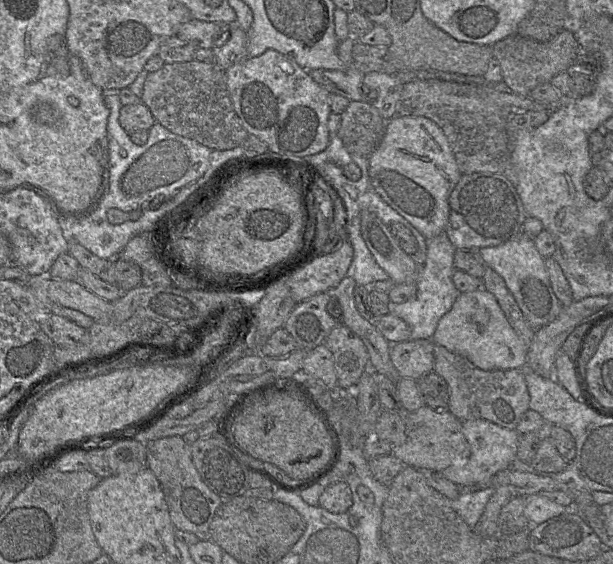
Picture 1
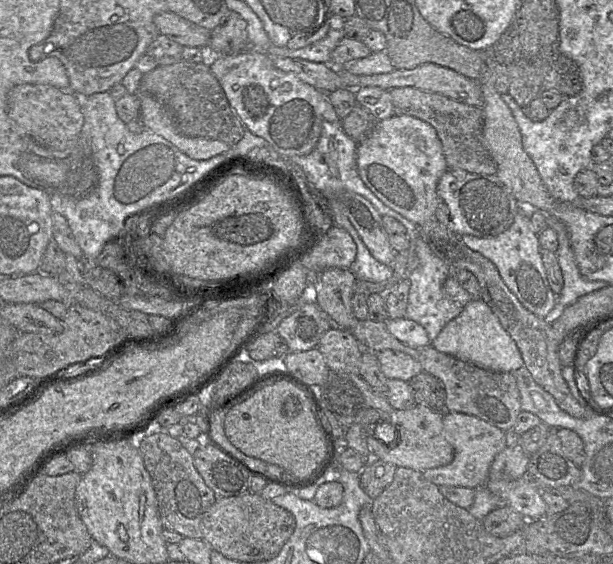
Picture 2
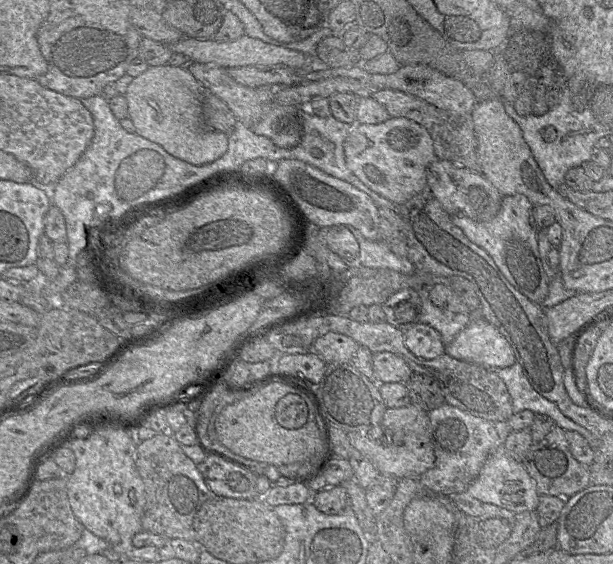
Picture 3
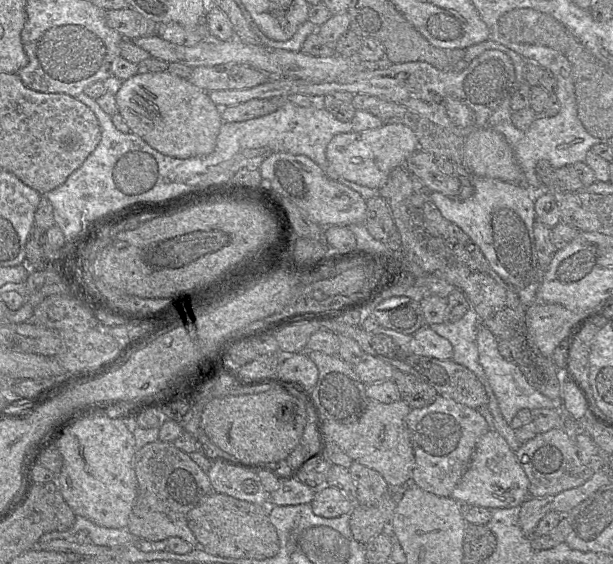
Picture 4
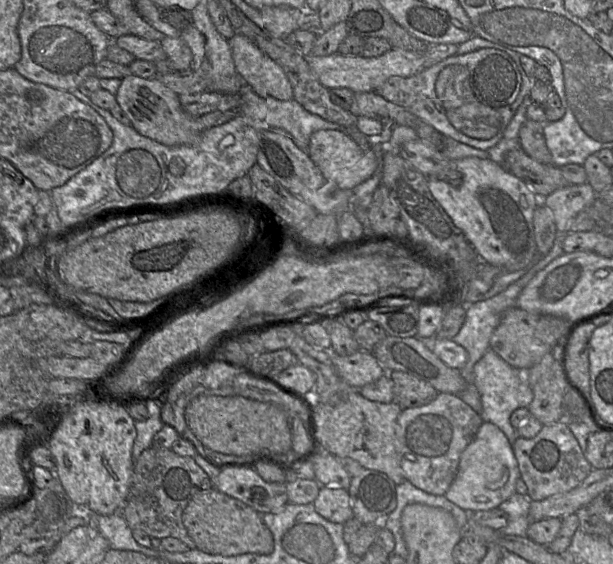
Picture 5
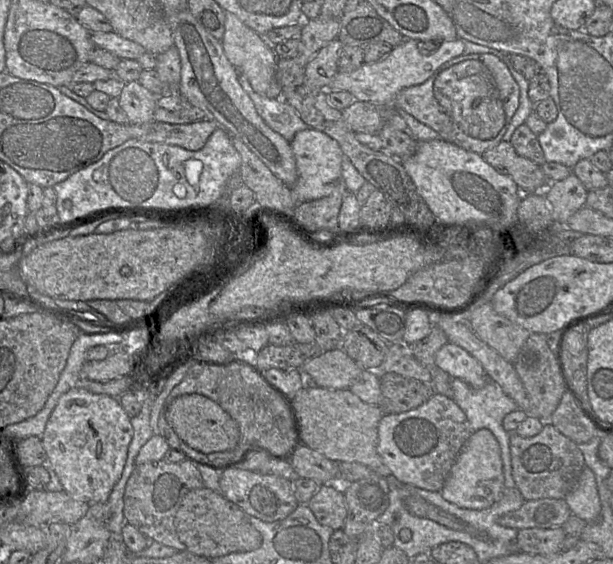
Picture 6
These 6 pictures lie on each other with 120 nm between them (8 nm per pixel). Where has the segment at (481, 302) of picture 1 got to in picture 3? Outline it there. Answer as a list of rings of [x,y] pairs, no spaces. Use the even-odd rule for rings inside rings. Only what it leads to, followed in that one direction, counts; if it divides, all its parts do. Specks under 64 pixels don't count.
[[[484,318],[471,320],[445,347],[445,354],[486,369],[501,369],[516,363],[507,340]]]

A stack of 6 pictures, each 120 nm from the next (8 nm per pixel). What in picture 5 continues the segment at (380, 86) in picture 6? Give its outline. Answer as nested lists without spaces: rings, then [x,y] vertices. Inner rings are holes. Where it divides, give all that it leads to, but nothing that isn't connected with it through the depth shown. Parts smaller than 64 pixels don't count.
[[[456,44],[427,45],[423,53],[391,49],[376,58],[346,57],[338,53],[329,56],[307,57],[309,66],[319,82],[327,89],[347,88],[354,93],[375,92],[387,79],[393,76],[411,77],[423,70],[457,54]]]

